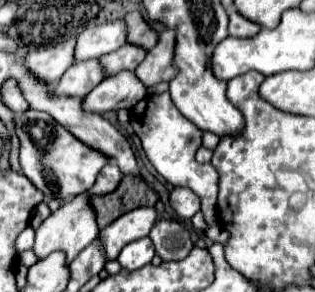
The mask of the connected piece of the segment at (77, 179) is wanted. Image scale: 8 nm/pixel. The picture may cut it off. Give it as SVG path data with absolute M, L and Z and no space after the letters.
M29 109L27 113L17 115L17 135L21 141L21 169L29 181L45 195L45 199L67 201L79 193L89 191L99 171L109 163L107 155L81 143L67 129L61 129L61 125L55 123L47 113Z

